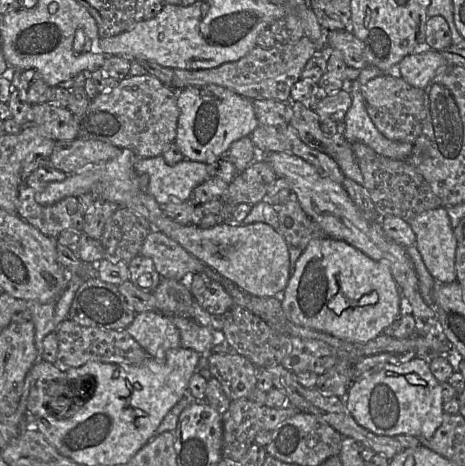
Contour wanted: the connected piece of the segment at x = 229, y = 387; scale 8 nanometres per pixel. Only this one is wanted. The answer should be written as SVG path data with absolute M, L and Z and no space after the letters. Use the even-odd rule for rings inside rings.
M212 353L206 369L220 382L231 401L248 398L256 388L257 367L238 353Z

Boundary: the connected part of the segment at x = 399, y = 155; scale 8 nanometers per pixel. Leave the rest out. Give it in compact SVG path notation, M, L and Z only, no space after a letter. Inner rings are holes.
M366 65L360 69L359 77L353 81L354 85L347 84L352 103L343 119L346 125L343 138L349 143L362 142L385 157L407 160L411 155L413 144L389 140L376 128L366 110L359 88L360 85L382 73L377 67Z

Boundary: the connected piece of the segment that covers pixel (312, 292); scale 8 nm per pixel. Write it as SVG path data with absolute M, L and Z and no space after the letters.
M326 237L310 241L298 258L294 272L283 292L282 307L294 324L328 333L349 342L365 343L401 316L401 292L389 266L371 259L349 243Z

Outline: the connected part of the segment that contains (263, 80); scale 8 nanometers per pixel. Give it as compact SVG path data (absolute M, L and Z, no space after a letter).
M306 35L294 42L276 43L272 48L255 46L239 60L226 62L218 67L200 70L173 69L173 89L178 91L187 86L215 84L226 87L251 100L285 101L290 99L291 88L301 78L307 61L320 50L316 43Z

